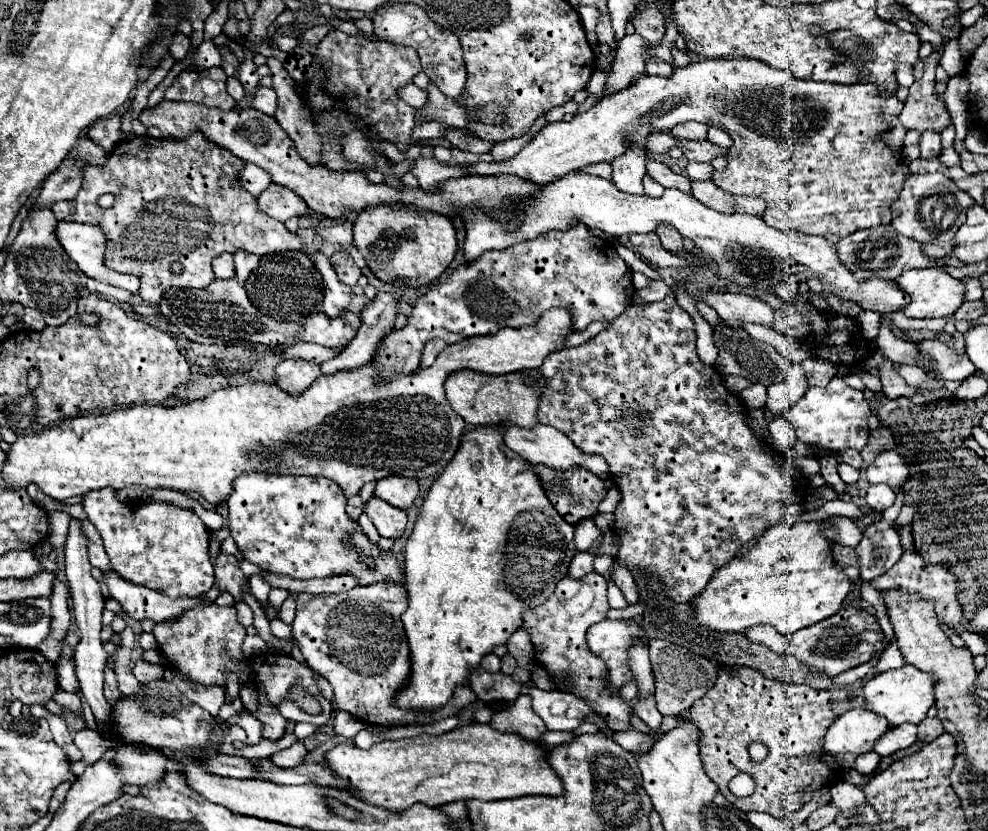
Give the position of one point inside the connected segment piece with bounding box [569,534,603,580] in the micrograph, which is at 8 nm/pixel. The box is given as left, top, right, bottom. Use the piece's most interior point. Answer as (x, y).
(582, 564)

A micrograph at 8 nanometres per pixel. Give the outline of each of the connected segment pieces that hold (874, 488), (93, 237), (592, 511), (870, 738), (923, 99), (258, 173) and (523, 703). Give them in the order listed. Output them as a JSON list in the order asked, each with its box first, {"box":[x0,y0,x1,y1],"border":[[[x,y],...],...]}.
[{"box":[867,484,895,512],"border":[[[871,484],[869,490],[867,490],[867,506],[873,510],[873,512],[883,512],[887,510],[889,506],[893,506],[895,502],[895,492],[887,486],[887,484]]]},{"box":[57,222,139,294],"border":[[[59,222],[57,238],[65,248],[65,252],[69,254],[69,258],[79,266],[79,270],[85,276],[117,288],[125,288],[133,294],[139,292],[139,282],[135,280],[135,276],[125,276],[105,266],[103,258],[107,238],[99,226],[79,222]]]},{"box":[533,466,605,524],"border":[[[533,466],[533,470],[541,478],[547,498],[551,500],[551,504],[555,506],[555,510],[561,514],[561,518],[565,522],[577,524],[577,522],[597,514],[597,506],[605,498],[605,490],[603,490],[601,478],[597,478],[593,472],[589,472],[581,466],[573,466],[565,472],[553,472],[553,468],[547,468],[547,466]]]},{"box":[823,708,891,756],"border":[[[865,708],[849,710],[835,718],[835,722],[829,726],[823,748],[825,754],[841,754],[849,752],[855,756],[867,754],[873,750],[875,742],[891,730],[891,724]]]},{"box":[899,52,951,132],"border":[[[937,52],[927,58],[925,62],[925,74],[921,80],[915,80],[909,88],[909,96],[905,100],[905,108],[899,114],[899,120],[907,130],[931,130],[931,132],[943,132],[947,126],[951,126],[951,116],[947,106],[939,100],[939,94],[935,92],[935,68],[939,64]]]},{"box":[239,164,273,198],"border":[[[245,164],[239,180],[241,180],[241,186],[243,186],[247,192],[251,192],[255,198],[257,198],[263,190],[267,190],[269,184],[273,182],[271,176],[269,176],[263,168],[259,168],[259,166],[255,166],[255,164]]]},{"box":[489,696,547,740],"border":[[[519,696],[511,708],[495,712],[489,726],[503,734],[523,736],[525,740],[537,740],[547,730],[543,720],[533,712],[529,696]]]}]

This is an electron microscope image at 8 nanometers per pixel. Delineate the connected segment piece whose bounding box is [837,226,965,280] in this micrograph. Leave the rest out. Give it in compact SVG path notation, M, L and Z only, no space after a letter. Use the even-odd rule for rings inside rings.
M877 226L877 228L859 230L859 232L843 238L841 242L837 242L837 252L839 252L843 264L847 264L847 268L851 268L855 272L857 280L867 280L871 274L881 276L885 280L895 280L905 270L911 270L911 268L933 268L933 266L955 266L955 268L961 268L961 266L965 266L961 260L951 258L951 256L929 258L921 250L919 242L895 232L891 226Z

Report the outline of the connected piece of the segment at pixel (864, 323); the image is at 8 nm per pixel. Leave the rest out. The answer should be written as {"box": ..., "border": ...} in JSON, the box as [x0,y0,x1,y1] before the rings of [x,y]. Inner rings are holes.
{"box":[859,310,881,344],"border":[[[863,310],[859,314],[859,324],[863,328],[863,336],[875,344],[875,336],[879,332],[879,324],[881,324],[881,314],[879,312],[871,312],[871,310]]]}

